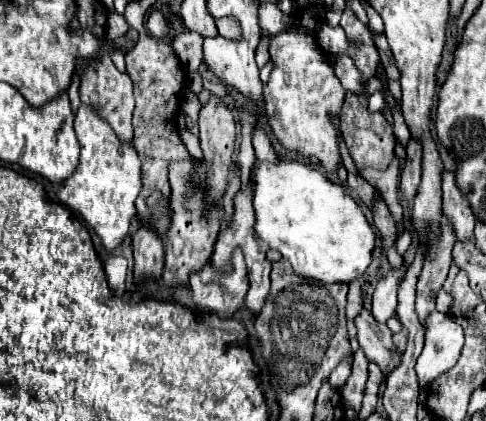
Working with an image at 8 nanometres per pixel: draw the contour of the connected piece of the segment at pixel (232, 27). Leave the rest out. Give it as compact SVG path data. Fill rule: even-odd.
M228 16L228 18L216 18L216 26L218 26L218 34L230 40L238 40L238 36L242 36L242 30L238 26L238 22Z

